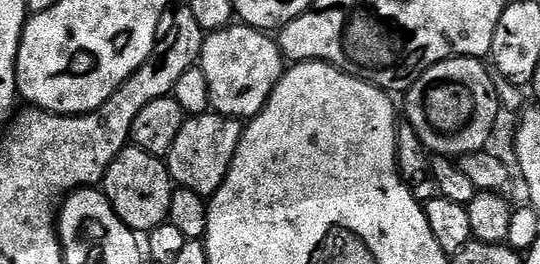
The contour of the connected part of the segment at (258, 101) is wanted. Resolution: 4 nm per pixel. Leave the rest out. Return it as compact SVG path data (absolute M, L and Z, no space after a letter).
M230 25L221 31L211 31L201 46L199 66L207 77L207 89L212 110L238 121L248 121L265 108L265 102L277 88L287 63L281 48L268 34L255 27Z

